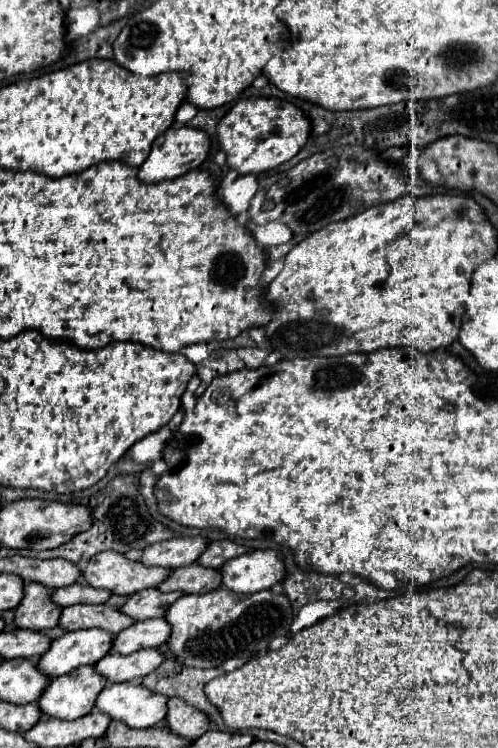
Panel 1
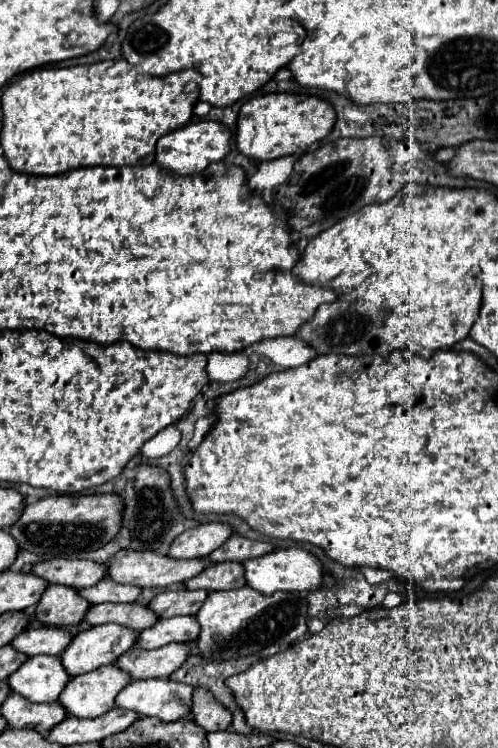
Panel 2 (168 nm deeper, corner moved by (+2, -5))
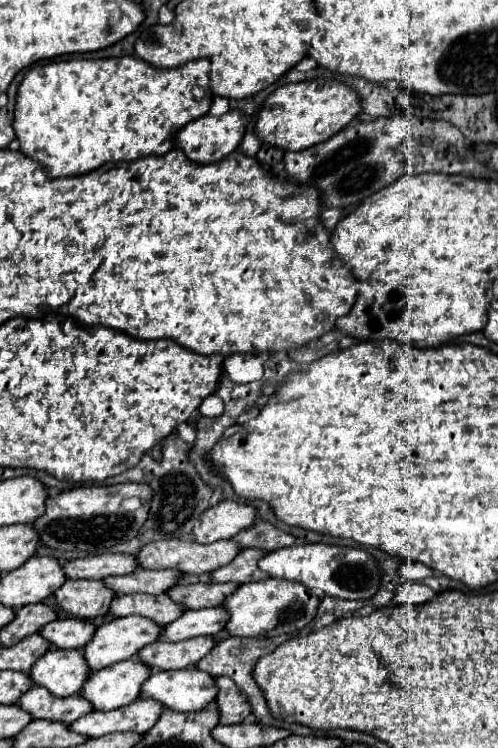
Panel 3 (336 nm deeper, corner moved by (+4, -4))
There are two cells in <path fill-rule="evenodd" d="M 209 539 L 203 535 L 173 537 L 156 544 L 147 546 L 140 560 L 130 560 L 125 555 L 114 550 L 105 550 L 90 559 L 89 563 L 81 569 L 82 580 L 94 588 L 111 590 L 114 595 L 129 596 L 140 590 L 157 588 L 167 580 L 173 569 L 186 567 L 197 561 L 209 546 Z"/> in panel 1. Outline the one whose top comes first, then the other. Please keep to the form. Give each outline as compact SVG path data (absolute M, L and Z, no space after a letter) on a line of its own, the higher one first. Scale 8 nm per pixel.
M203 535L173 537L147 546L140 559L148 566L166 569L186 567L197 561L209 546L209 539Z
M105 550L81 569L82 580L94 588L111 590L114 595L129 596L140 590L157 588L172 575L173 569L148 566L130 560L114 550Z

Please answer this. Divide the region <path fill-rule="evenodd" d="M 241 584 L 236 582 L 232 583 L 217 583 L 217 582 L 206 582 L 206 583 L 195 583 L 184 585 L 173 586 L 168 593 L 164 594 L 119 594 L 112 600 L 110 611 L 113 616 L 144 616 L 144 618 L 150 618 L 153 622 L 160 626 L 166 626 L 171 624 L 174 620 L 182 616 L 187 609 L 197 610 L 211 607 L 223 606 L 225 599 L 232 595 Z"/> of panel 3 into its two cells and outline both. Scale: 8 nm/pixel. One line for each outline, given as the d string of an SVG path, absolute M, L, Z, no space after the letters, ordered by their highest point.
M195 583L173 586L167 594L173 602L187 606L187 609L197 610L223 606L225 599L232 595L241 584L232 583Z
M119 594L112 600L110 611L113 616L144 616L160 626L171 624L187 611L187 606L173 602L169 594Z

